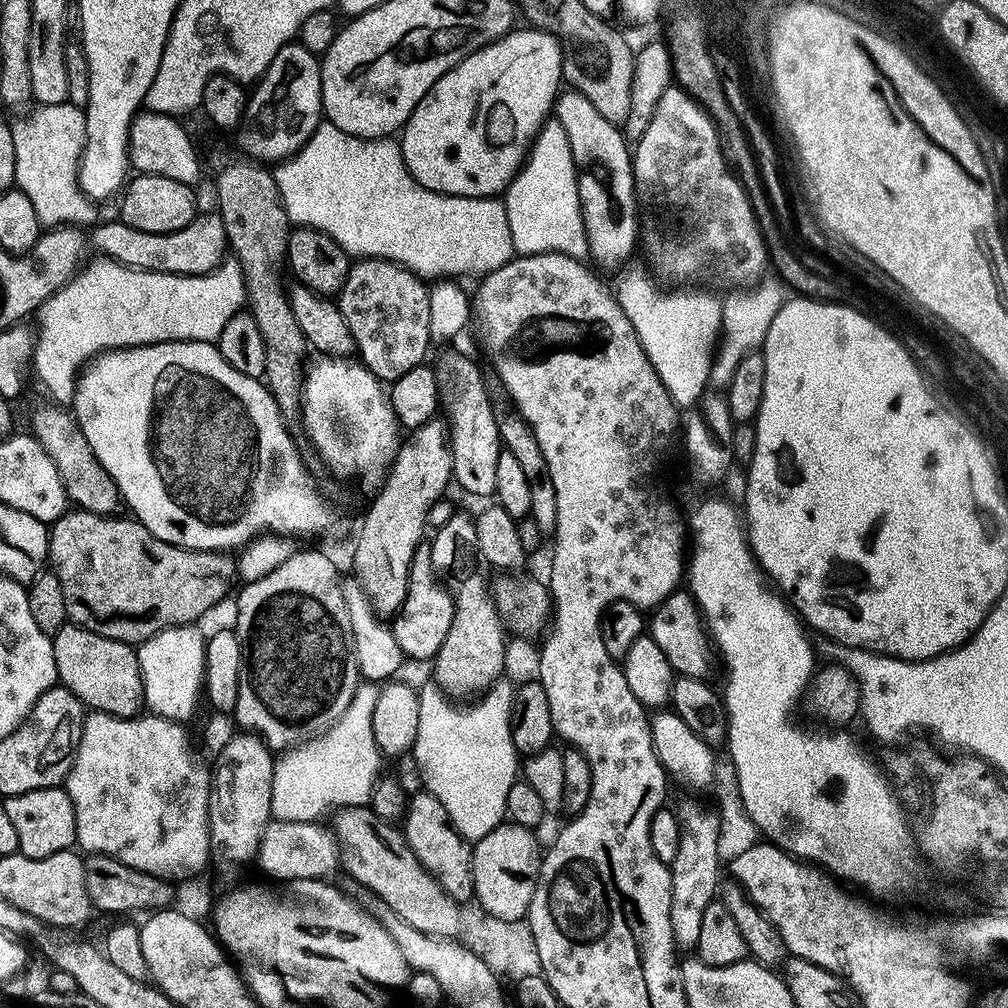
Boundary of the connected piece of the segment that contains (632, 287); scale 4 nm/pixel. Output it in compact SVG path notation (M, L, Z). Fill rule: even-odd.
M640 268L623 272L619 273L616 288L614 286L615 298L626 318L630 318L630 326L634 326L642 350L646 352L646 358L650 358L650 366L654 366L672 401L681 410L691 409L699 404L709 387L714 345L722 335L721 301L704 292L663 292L659 288L661 285Z

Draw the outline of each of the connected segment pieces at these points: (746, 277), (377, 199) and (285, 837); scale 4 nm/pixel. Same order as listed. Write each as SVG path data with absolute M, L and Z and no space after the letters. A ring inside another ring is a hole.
M679 86L668 87L666 94L658 98L658 106L654 110L654 118L650 118L646 134L635 141L632 173L636 175L637 189L641 193L645 192L654 203L660 204L664 196L668 196L669 206L680 208L676 212L680 225L672 233L656 228L642 240L643 247L644 244L648 247L648 260L656 267L655 275L661 281L708 280L711 276L728 275L732 286L751 286L765 275L764 264L766 268L770 253L765 245L764 235L760 233L760 226L756 223L756 214L748 201L748 193L724 159L724 149L720 147L716 125Z
M321 122L317 126L313 136L300 148L300 151L275 165L274 175L289 221L301 228L316 228L320 232L327 234L330 238L334 238L338 242L338 246L346 249L349 257L392 260L395 264L402 264L404 267L409 268L410 271L416 273L421 278L429 278L428 276L436 276L432 278L460 278L456 276L468 276L471 272L487 274L493 272L496 268L502 267L506 261L513 259L514 249L512 246L512 235L510 234L510 222L508 221L508 215L506 214L503 203L496 198L448 196L444 192L426 190L426 186L422 186L410 174L410 170L404 161L402 150L395 139L363 140L362 138L351 136L342 130L338 130L338 126Z
M269 819L262 834L260 848L256 852L255 863L265 872L272 882L286 880L323 880L331 877L335 868L341 867L340 843L331 827L324 828L320 822L294 822Z

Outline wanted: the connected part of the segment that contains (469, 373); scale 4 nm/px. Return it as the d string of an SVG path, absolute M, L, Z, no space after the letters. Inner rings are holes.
M444 352L440 361L434 364L436 384L440 387L440 398L443 411L448 411L446 417L447 440L452 451L453 470L452 480L460 483L472 496L495 497L498 486L498 458L502 451L500 431L498 430L498 412L492 409L492 400L488 397L488 388L484 385L484 376L480 368L468 356L460 352Z

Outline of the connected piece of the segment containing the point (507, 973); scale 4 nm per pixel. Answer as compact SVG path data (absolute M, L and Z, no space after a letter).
M475 900L463 901L460 904L460 931L465 945L478 954L496 975L515 982L533 974L541 974L541 958L527 919L494 918Z

